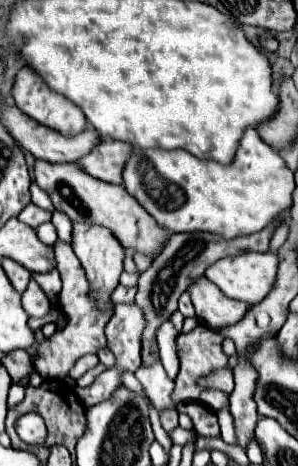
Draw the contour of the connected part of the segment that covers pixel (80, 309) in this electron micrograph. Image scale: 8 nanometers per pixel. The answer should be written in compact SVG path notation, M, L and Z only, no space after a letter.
M57 241L53 245L55 249L55 263L57 263L57 271L61 273L61 281L63 281L63 289L61 289L61 295L59 295L59 303L61 303L61 309L63 313L67 315L67 323L73 323L73 325L65 325L63 331L57 331L53 337L49 339L43 339L39 345L37 345L37 351L35 351L35 371L43 377L43 379L65 379L65 375L69 373L69 369L73 367L73 363L87 355L87 353L95 353L99 347L105 347L105 325L113 313L113 309L101 313L95 309L93 303L89 303L89 283L87 283L87 277L85 277L85 271L79 263L79 259L73 255L73 249L71 245L63 243L63 241Z

